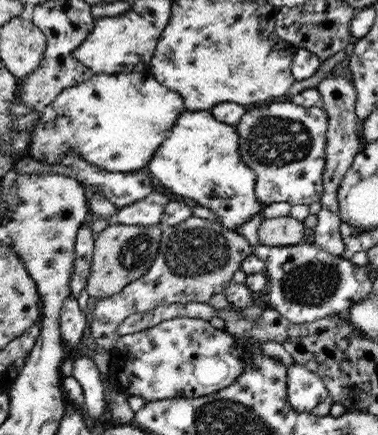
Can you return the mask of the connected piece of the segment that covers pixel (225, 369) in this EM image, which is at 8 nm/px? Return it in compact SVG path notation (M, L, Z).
M176 317L162 321L139 333L130 333L109 351L108 376L115 379L116 388L128 397L143 397L146 403L171 397L203 397L229 388L244 373L249 362L237 343L237 338L220 330L208 320Z

